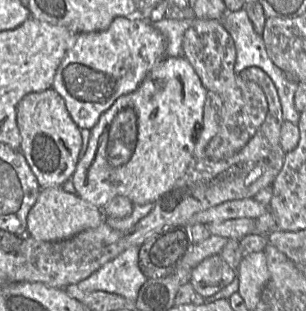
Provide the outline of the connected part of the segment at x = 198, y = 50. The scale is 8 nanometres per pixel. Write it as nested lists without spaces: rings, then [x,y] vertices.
[[[193,19],[183,38],[183,54],[206,90],[218,94],[223,102],[219,130],[209,141],[206,155],[212,160],[229,158],[247,144],[264,122],[268,111],[266,96],[259,85],[243,80],[235,72],[235,43],[221,20]]]

